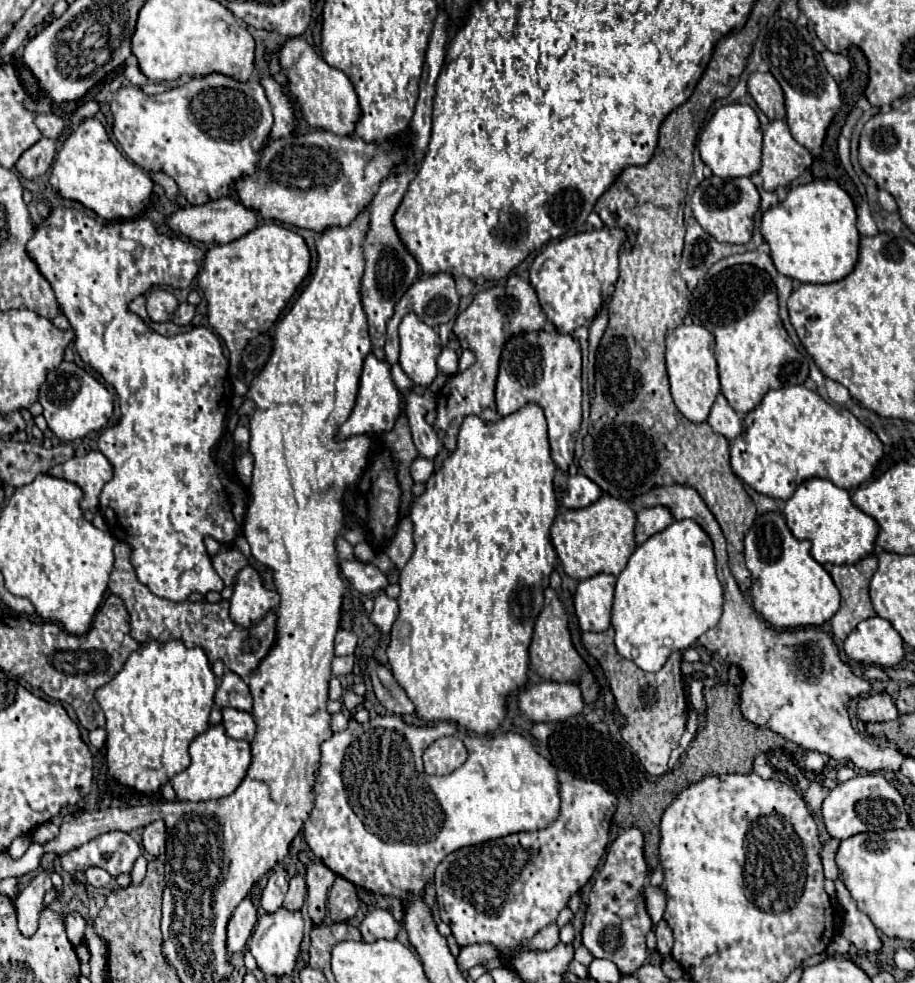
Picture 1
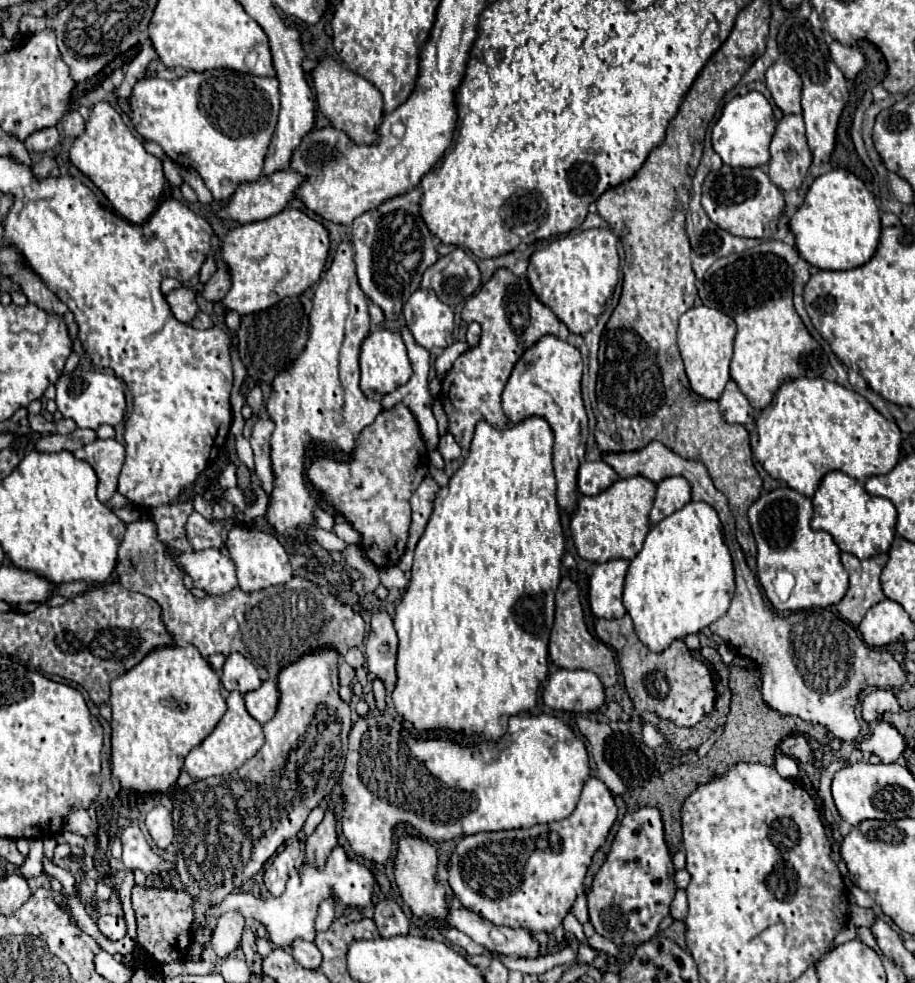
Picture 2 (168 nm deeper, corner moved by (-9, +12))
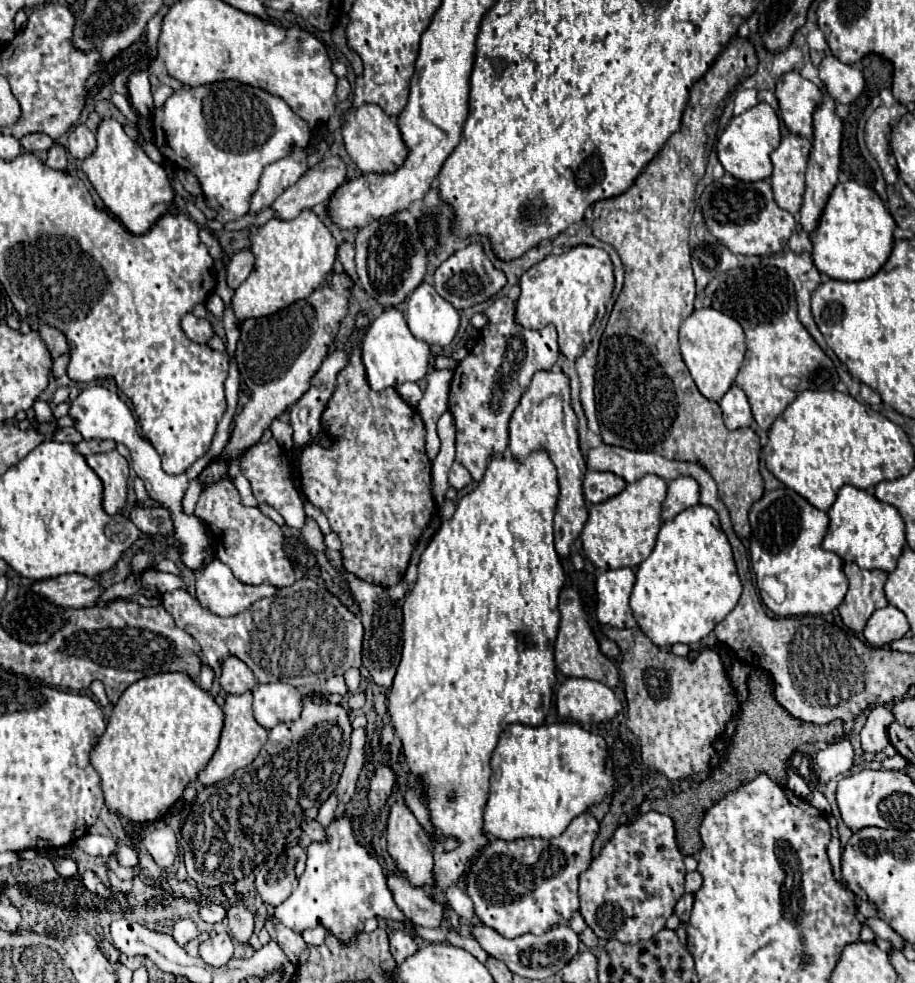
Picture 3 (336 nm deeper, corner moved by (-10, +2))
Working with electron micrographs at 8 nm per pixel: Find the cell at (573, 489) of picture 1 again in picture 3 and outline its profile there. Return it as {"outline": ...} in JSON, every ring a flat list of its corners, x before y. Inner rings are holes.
{"outline":[[588,471,584,475,584,497,588,503,602,503,618,495,626,487,626,481,614,473]]}

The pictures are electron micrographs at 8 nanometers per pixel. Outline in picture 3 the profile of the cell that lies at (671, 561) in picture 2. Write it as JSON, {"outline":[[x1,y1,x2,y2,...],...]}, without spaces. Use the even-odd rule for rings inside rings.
{"outline":[[694,505,678,513,672,521,664,521,658,533,656,547,652,555,640,563,636,569,636,585,630,595,630,607,640,629,658,647,670,647,674,643,696,643,704,639,716,623,720,623,738,603,742,593,742,583,736,573,730,543,720,527,718,513,706,505]]}

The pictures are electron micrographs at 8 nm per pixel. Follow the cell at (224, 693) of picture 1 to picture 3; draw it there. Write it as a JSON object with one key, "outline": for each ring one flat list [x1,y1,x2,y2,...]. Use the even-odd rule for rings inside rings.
{"outline":[[226,657,222,663,222,675,220,675,220,687,226,693,246,693,252,691,256,685,256,677,250,671,250,667,246,663,242,663,238,657]]}

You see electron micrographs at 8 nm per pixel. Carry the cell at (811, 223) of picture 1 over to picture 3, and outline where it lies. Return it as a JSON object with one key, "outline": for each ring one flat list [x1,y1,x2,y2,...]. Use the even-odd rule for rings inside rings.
{"outline":[[856,181,838,183,824,207,818,229,812,233,814,265,818,267,820,273,832,279,840,281,868,279,890,257,894,245,894,229,896,221,874,189,862,187]]}

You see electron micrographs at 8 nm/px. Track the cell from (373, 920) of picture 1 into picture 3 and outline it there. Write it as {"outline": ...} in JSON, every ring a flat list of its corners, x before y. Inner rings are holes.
{"outline":[[398,929,390,935,390,953,396,959,396,963,402,963,404,959,414,955,416,951,418,951,418,945,416,945,414,937,408,931]]}

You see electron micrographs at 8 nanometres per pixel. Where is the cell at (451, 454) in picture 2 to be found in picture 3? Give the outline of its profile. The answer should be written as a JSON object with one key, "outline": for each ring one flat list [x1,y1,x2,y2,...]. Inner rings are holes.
{"outline":[[454,463,452,469,450,469,450,473,448,473,448,483,450,483,456,491,460,491,460,489,464,489,468,483,472,483,472,477,470,477,470,473,466,471,466,467,462,467,460,463]]}

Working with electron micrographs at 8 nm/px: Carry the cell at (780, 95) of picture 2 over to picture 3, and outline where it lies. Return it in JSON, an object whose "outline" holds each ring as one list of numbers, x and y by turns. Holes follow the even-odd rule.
{"outline":[[786,73,776,83,776,99,780,103,780,113,786,127,794,135,810,139,814,135,812,115,822,103,824,91,812,81,804,79,800,73]]}

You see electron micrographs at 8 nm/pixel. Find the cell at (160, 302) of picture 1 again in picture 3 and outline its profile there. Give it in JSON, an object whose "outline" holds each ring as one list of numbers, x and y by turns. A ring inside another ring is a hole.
{"outline":[[192,313,184,315,182,329,184,329,184,335,194,343,208,343,212,339,212,335,214,335,214,329,212,329,210,321,200,319,200,317,192,315]]}

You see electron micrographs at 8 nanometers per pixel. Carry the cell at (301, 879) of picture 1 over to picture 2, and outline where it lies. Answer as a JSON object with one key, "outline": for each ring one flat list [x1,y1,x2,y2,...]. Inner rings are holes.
{"outline":[[327,811,325,819,315,829,315,833,311,837,307,837,305,863,307,865,317,865,317,869,321,869,321,865,325,865,325,861,327,861,327,857,333,851,335,845,337,845,335,815,331,811]]}

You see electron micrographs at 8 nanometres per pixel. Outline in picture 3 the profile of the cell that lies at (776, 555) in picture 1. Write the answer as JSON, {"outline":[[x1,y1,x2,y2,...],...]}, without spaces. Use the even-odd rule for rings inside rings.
{"outline":[[774,489,762,495,750,509,750,559,752,569,758,579,762,601,778,617,792,615,826,615,834,611,846,591,848,581,844,575,844,561,826,549,822,549,822,539,828,529,828,515,792,489],[766,575,776,577,786,585,786,599,774,603,774,599,762,589,762,579]]}

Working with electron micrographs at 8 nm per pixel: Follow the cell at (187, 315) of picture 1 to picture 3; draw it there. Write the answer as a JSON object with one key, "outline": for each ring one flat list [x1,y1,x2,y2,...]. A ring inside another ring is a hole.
{"outline":[[244,247,242,251,238,251,238,253,230,259,230,263,228,263,228,267,226,267,226,271,228,271,226,281,228,281,228,285,230,285,232,289,238,289,240,283,246,281,246,277,250,275,252,267,254,267,254,253,250,251,250,247]]}

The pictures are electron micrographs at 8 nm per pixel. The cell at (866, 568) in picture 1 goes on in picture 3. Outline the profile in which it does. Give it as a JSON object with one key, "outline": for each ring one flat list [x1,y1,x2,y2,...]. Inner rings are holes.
{"outline":[[846,563,844,573,850,581,850,589,838,612,844,625,854,633,860,633,876,609,888,605,884,595,884,583,888,573,864,571,856,563]]}

